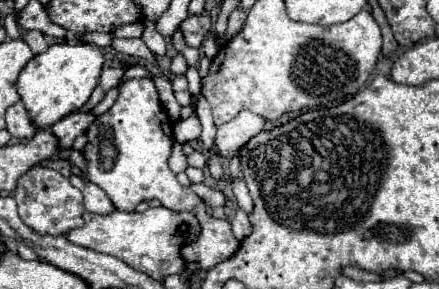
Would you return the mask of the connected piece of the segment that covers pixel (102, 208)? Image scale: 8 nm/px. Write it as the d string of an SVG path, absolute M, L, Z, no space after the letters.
M71 176L69 182L83 192L83 198L85 198L83 204L85 204L87 212L93 212L93 214L111 214L115 210L115 206L109 200L109 196L99 186L95 186L93 182L89 182L87 178Z

